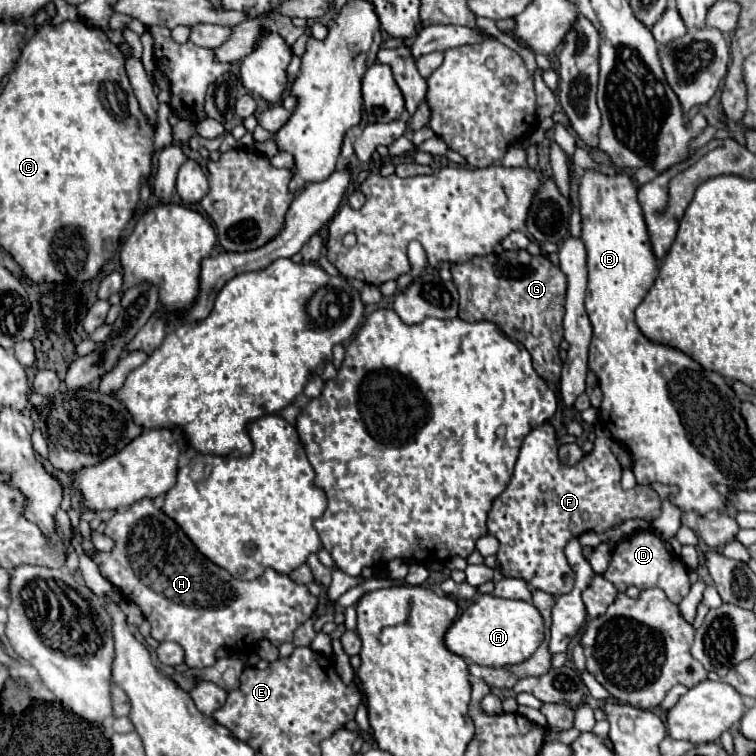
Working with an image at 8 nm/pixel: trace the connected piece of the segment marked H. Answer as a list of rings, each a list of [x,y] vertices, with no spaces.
[[[142,499],[128,509],[116,511],[114,517],[106,521],[104,535],[112,537],[116,545],[110,553],[98,553],[94,557],[100,573],[114,587],[118,587],[126,599],[134,601],[140,607],[140,611],[152,625],[152,637],[156,641],[174,641],[184,647],[186,665],[190,667],[214,665],[214,655],[220,647],[250,653],[256,649],[256,643],[260,639],[268,639],[274,645],[292,641],[294,631],[314,613],[314,607],[318,605],[318,599],[308,593],[306,585],[298,585],[286,575],[276,573],[274,569],[266,569],[264,575],[254,581],[234,579],[228,571],[206,559],[184,535],[184,531],[160,509],[156,509],[150,499]]]

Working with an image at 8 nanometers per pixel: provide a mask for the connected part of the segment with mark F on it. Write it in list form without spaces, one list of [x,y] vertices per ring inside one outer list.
[[[544,423],[526,435],[516,469],[506,491],[494,501],[488,513],[488,533],[500,541],[498,571],[504,577],[526,579],[534,589],[562,595],[572,589],[574,573],[564,557],[564,545],[584,531],[602,533],[608,527],[630,519],[656,519],[660,497],[644,485],[624,491],[620,485],[622,467],[610,451],[612,437],[606,429],[596,429],[594,451],[584,455],[574,467],[558,461],[558,441],[552,425]]]

